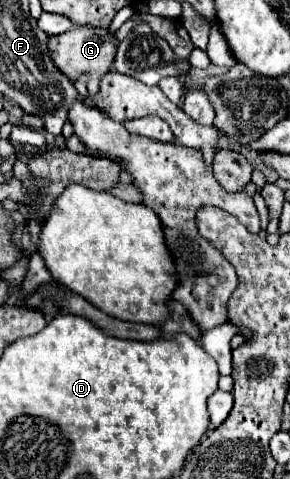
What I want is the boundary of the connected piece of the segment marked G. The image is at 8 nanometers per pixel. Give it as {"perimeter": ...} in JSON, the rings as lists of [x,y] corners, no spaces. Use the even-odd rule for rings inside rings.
{"perimeter":[[[74,27],[62,35],[50,37],[48,39],[48,51],[54,61],[54,65],[74,83],[80,75],[88,73],[90,75],[87,82],[87,89],[91,95],[98,93],[100,87],[100,77],[104,77],[108,71],[112,71],[114,65],[114,49],[116,49],[116,39],[108,29],[100,27]]]}

